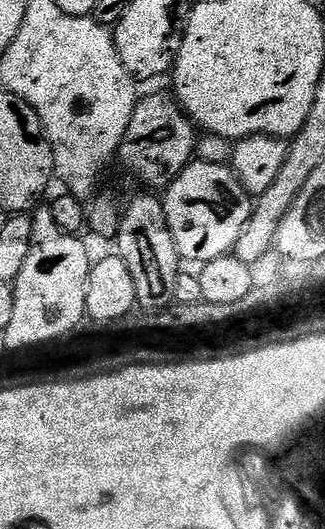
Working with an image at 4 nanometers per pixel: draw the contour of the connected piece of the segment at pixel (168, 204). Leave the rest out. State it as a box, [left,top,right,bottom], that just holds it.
[161,160,253,264]

